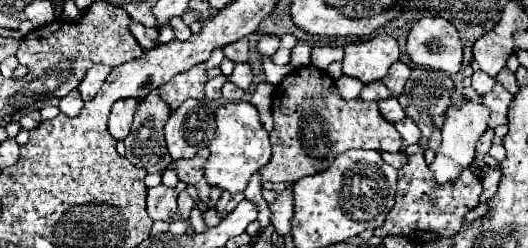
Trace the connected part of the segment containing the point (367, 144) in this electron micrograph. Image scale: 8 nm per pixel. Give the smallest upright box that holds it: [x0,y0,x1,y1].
[259,65,401,183]

